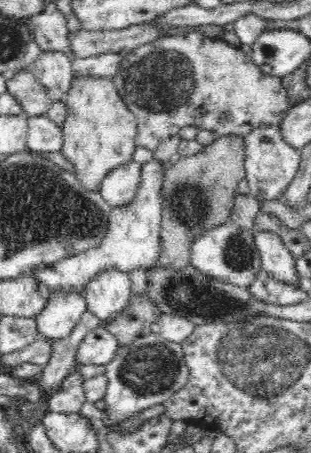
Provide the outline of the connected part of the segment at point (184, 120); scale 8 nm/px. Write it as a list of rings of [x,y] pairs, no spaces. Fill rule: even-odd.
[[[199,31],[188,32],[183,36],[160,37],[128,51],[112,79],[121,99],[138,120],[137,146],[152,151],[170,136],[178,135],[184,126],[195,126],[220,135],[245,137],[260,124],[280,125],[291,107],[282,78],[263,73],[254,64],[253,57],[239,47],[232,47],[222,39],[204,36]]]

